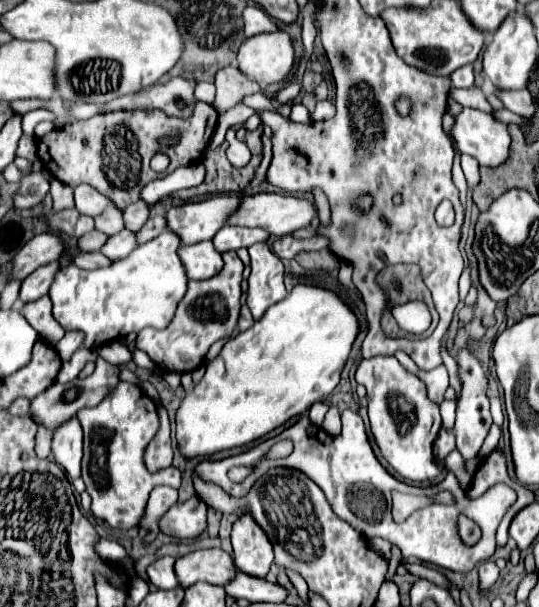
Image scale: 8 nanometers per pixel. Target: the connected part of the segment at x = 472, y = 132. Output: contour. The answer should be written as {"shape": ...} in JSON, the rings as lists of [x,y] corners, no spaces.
{"shape":[[[463,108],[459,116],[455,116],[455,124],[451,128],[451,138],[453,144],[459,152],[473,156],[481,166],[501,166],[507,156],[509,156],[509,144],[511,144],[511,136],[507,132],[507,126],[497,122],[491,114],[481,112],[481,110],[473,110],[473,108]]]}

